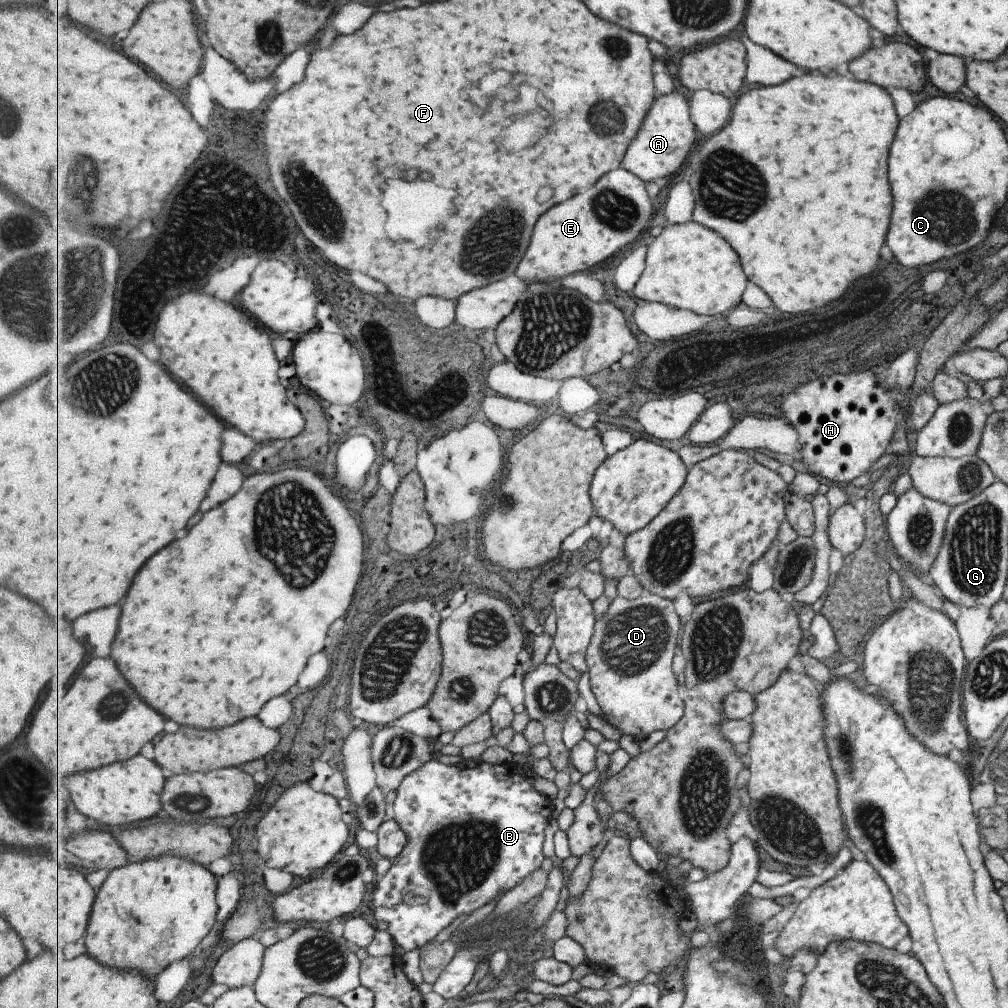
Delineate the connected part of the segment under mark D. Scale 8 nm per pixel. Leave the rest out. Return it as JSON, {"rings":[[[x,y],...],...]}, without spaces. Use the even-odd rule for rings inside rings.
{"rings":[[[646,591],[633,601],[617,596],[611,602],[609,611],[596,623],[594,639],[586,653],[590,686],[602,710],[601,717],[619,730],[621,736],[628,735],[641,741],[651,732],[669,732],[686,715],[684,689],[673,672],[673,658],[677,652],[677,644],[681,644],[677,639],[683,634],[683,622],[677,612],[673,601]]]}

